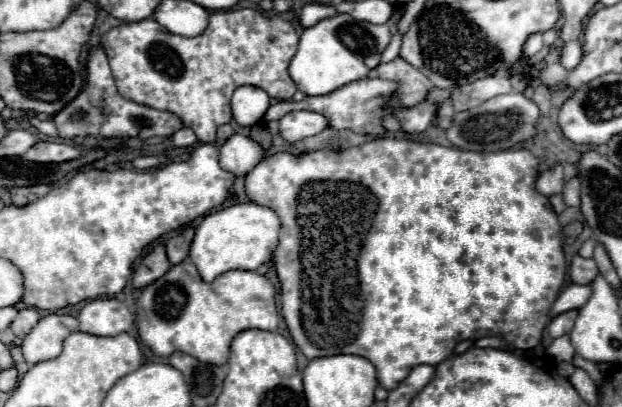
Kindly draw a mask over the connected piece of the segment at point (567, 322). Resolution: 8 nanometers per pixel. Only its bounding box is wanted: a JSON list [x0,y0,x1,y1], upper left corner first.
[548,310,578,338]

